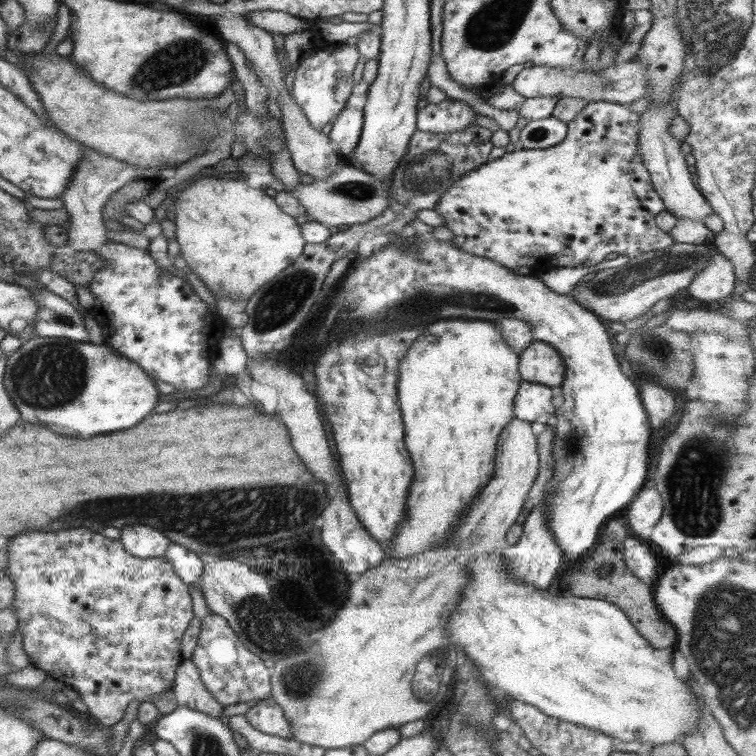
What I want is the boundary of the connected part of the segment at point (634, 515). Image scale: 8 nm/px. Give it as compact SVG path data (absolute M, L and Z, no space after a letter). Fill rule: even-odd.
M642 488L627 508L627 524L631 526L633 534L647 538L650 536L653 525L662 515L662 500L653 488Z

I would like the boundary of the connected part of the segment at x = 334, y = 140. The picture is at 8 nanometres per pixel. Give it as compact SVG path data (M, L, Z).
M351 106L343 107L332 122L328 139L343 163L348 163L350 150L359 140L362 123L362 111Z

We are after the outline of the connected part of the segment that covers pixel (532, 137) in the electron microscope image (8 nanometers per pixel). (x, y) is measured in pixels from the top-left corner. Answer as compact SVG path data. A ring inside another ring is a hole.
M554 117L527 121L519 131L521 149L543 149L561 142L566 135L567 124Z

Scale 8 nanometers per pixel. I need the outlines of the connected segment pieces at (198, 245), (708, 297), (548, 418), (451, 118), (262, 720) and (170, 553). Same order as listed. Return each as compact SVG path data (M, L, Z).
M201 178L197 184L187 186L177 194L171 208L175 214L174 239L179 244L181 258L214 298L230 296L236 300L248 300L263 284L293 264L303 251L305 243L294 218L283 214L263 188L249 188L241 180Z
M717 251L711 254L709 264L705 264L692 276L685 290L697 300L713 302L730 294L735 285L732 265Z
M521 380L513 399L513 417L526 423L553 423L556 408L551 401L550 387Z
M443 102L437 103L437 108L433 110L433 104L420 105L416 114L416 128L420 131L431 133L455 132L463 130L465 120L457 118L457 112L443 112Z
M270 698L251 706L245 712L244 717L251 728L262 734L277 736L283 740L291 738L291 731L289 731L289 725L287 725L281 708Z
M170 542L164 557L183 584L201 591L201 573L204 564L196 553L180 544Z

